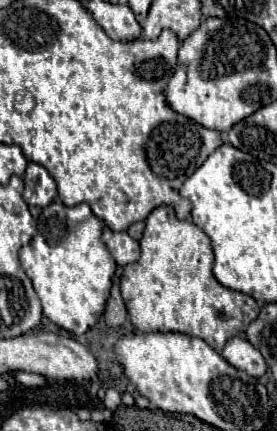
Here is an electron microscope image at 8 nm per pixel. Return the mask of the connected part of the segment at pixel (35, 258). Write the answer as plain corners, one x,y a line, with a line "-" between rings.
55,197
53,203
41,211
37,231
41,237
33,237
31,243
19,251
21,267
41,299
45,317
73,335
83,335
103,315
111,277
117,267
101,241
103,221
91,213
89,205
67,207

